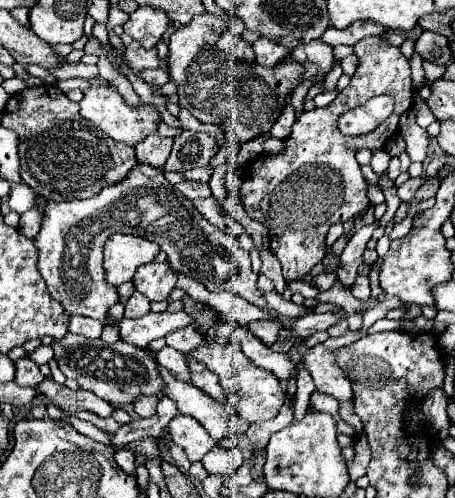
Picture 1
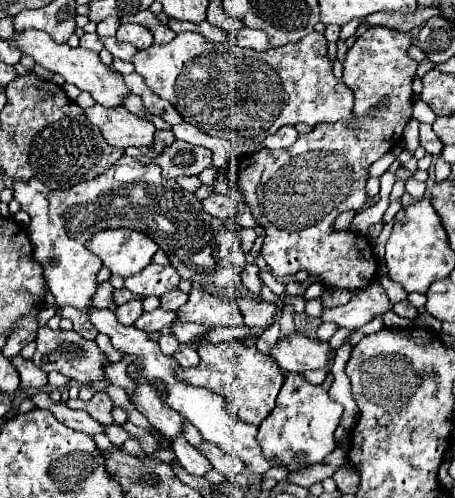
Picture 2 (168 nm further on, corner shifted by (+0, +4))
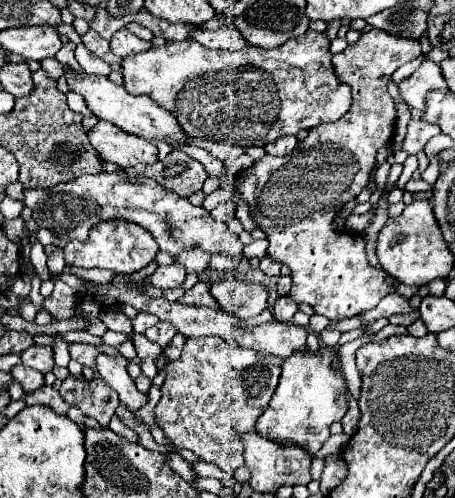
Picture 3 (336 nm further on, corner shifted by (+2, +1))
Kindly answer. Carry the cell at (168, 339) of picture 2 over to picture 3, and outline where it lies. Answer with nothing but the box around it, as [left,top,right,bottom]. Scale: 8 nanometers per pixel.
[146,322,176,348]

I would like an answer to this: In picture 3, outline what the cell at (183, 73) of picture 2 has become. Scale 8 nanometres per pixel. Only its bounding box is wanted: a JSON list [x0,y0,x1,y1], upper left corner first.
[122,32,352,148]

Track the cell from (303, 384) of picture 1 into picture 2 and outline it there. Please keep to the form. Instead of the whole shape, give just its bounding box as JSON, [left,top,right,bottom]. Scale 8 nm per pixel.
[302,350,335,385]

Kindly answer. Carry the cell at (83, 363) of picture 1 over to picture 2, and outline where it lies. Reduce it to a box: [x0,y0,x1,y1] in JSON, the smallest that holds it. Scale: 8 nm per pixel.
[32,327,108,385]

